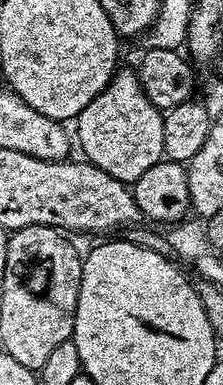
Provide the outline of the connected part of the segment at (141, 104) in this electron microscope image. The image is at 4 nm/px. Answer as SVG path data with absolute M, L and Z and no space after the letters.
M121 68L114 73L112 80L103 88L103 92L99 92L99 96L95 96L95 100L91 100L91 104L87 104L87 108L83 108L83 112L77 115L75 142L76 145L77 142L81 145L82 152L86 154L82 155L90 163L102 169L103 172L107 172L109 176L113 176L115 180L132 184L139 180L139 176L143 176L143 172L147 172L147 168L151 168L165 158L163 152L164 119L164 113L158 110L155 104L151 104L151 100L145 95L141 81L137 78L136 69Z

